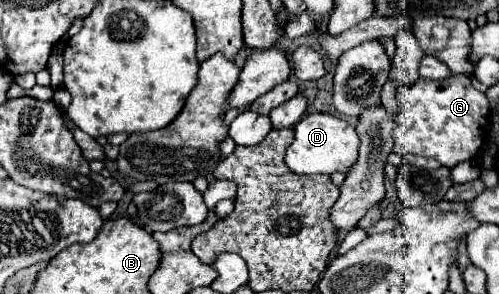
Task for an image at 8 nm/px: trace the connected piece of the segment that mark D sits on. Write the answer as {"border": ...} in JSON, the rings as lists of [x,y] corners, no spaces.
{"border":[[[307,114],[293,130],[295,142],[289,146],[285,162],[295,174],[347,174],[359,156],[359,134],[349,122],[331,114]]]}

